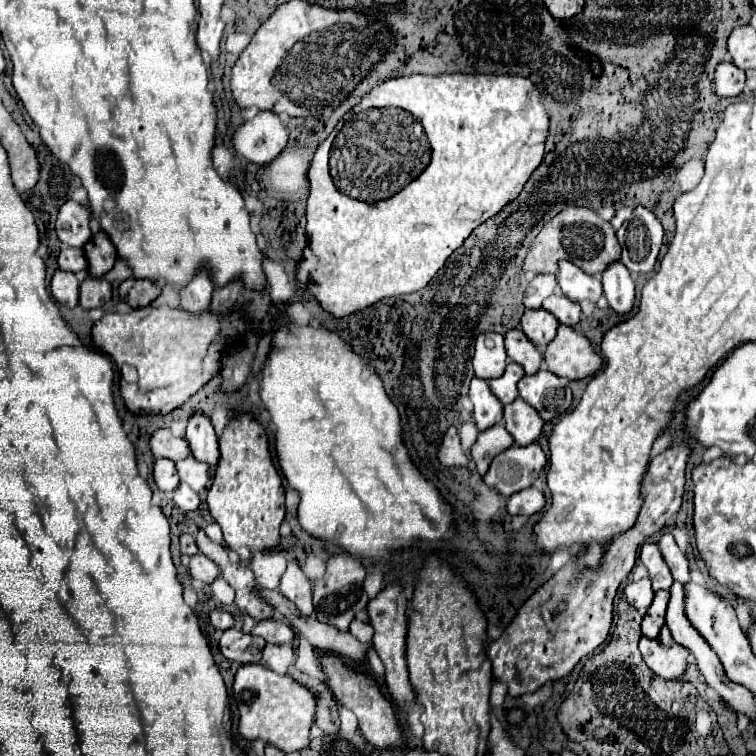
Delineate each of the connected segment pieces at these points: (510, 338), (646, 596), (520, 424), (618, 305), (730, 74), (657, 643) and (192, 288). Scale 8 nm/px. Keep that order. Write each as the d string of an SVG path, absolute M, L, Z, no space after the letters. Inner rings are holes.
M510 329L508 333L504 333L506 339L506 353L512 361L520 363L526 371L526 375L534 375L536 371L540 371L542 365L542 355L540 351L536 351L536 347L532 347L532 341L524 335L524 331L520 329Z
M640 579L640 581L632 581L624 587L624 597L626 601L636 607L636 609L648 609L654 597L650 579Z
M516 397L510 405L504 407L504 427L514 437L516 445L530 445L540 437L544 421L532 405Z
M610 263L606 271L602 273L602 285L604 295L608 299L608 305L616 313L628 313L634 305L634 281L630 277L630 271L620 263Z
M722 61L716 67L716 79L714 79L716 95L736 97L744 91L744 81L746 81L744 71L740 71L732 61Z
M666 625L662 627L658 639L648 639L648 637L640 639L640 653L646 665L664 679L676 679L686 669L688 651L672 639Z
M200 271L190 283L186 289L180 291L180 307L188 313L204 313L204 309L208 309L210 305L210 299L212 299L212 291L214 291L214 285L208 277L206 271Z

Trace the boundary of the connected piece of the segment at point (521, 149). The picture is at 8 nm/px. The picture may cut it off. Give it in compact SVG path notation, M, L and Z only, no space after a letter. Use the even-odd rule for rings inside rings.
M408 75L384 81L376 85L354 109L350 109L334 127L334 131L328 135L328 139L318 147L312 165L310 165L310 197L306 207L306 233L308 233L308 247L304 251L304 259L298 265L298 281L300 285L306 285L312 295L320 301L322 309L332 313L334 317L346 317L360 309L366 309L368 305L384 299L384 297L396 297L402 293L414 293L428 285L428 281L436 275L436 271L444 265L444 261L452 255L454 249L462 245L462 241L484 223L488 217L496 215L506 203L518 197L524 183L532 175L532 171L540 165L544 155L544 141L548 135L548 115L544 105L540 103L540 91L534 87L530 79L518 77L518 75ZM378 133L396 133L394 139L386 139L386 143L378 139ZM330 167L344 167L344 191L338 187L330 175ZM344 193L360 195L360 199L352 199Z

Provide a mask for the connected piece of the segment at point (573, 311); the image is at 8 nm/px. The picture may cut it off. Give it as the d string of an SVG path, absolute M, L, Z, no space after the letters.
M554 293L542 303L544 309L548 309L562 325L576 325L580 321L580 303L570 303L570 299L564 299L564 295Z

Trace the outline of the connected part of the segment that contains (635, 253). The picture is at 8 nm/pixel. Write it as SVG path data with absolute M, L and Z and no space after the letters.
M636 207L632 219L618 231L618 243L622 245L620 261L638 273L650 273L656 265L656 257L662 247L664 229L656 215L646 207Z

